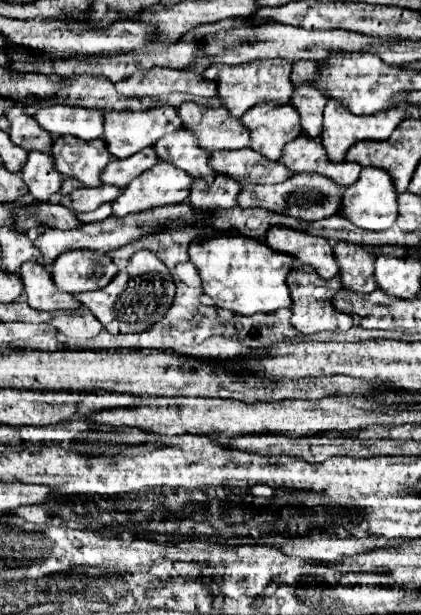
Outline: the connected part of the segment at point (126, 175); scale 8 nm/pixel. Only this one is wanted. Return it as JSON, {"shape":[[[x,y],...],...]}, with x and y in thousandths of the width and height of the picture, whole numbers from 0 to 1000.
{"shape":[[[342,241],[323,247],[323,254],[309,254],[304,260],[261,260],[257,273],[238,283],[242,299],[295,306],[295,299],[309,299],[323,286],[347,280],[375,263],[366,241]]]}

